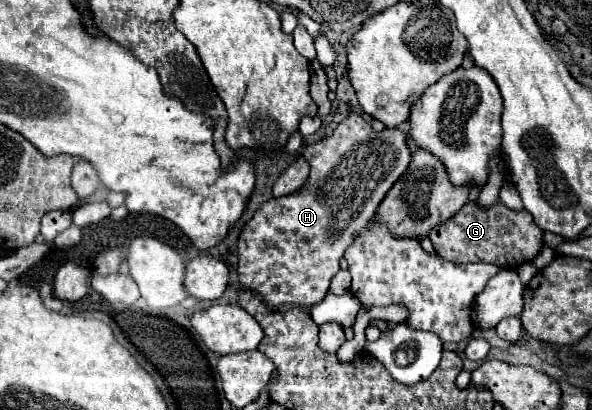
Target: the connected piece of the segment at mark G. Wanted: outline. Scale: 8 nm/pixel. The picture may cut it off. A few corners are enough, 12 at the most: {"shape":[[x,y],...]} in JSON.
{"shape":[[466,202],[428,234],[456,264],[534,260],[544,232],[528,210]]}

